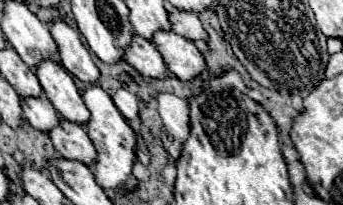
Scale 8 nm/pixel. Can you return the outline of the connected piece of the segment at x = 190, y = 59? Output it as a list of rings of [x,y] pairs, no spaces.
[[[157,31],[151,43],[161,53],[167,69],[183,81],[197,77],[205,69],[201,51],[189,39],[173,31]]]

